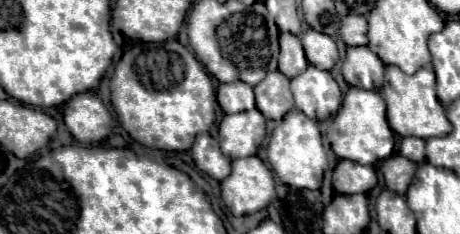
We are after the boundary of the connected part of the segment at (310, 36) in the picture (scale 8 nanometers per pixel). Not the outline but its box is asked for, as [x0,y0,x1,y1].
[302,29,338,69]

